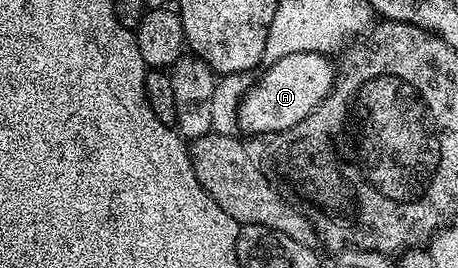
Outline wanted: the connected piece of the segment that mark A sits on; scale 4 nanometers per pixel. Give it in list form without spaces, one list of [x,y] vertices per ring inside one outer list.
[[[306,50],[281,56],[281,60],[270,63],[259,83],[238,100],[238,129],[247,134],[274,136],[305,120],[305,116],[312,114],[335,87],[337,66],[327,58],[330,57],[326,53]]]

